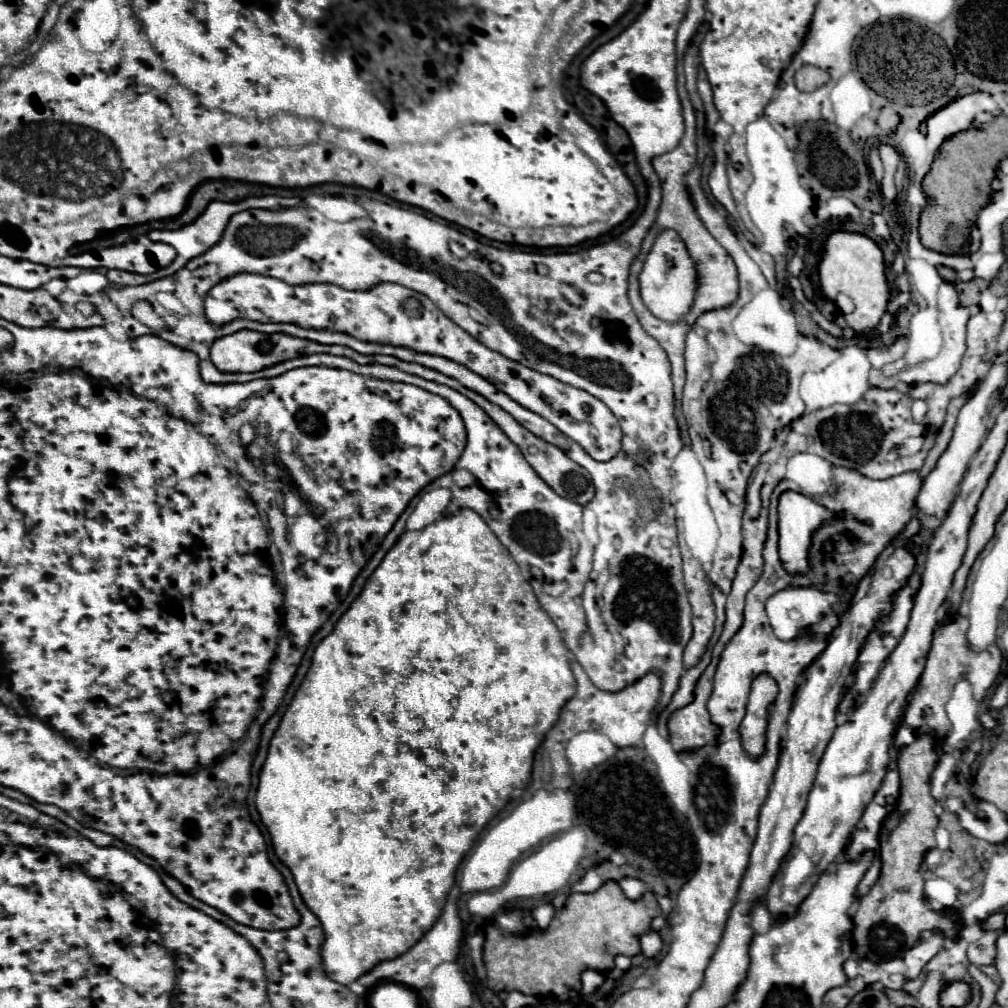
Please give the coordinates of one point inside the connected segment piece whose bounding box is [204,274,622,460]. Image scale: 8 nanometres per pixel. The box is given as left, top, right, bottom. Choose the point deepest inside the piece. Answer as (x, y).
(390, 314)

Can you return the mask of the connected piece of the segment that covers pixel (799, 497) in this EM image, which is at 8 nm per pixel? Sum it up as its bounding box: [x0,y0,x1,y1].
[778,492,834,574]

